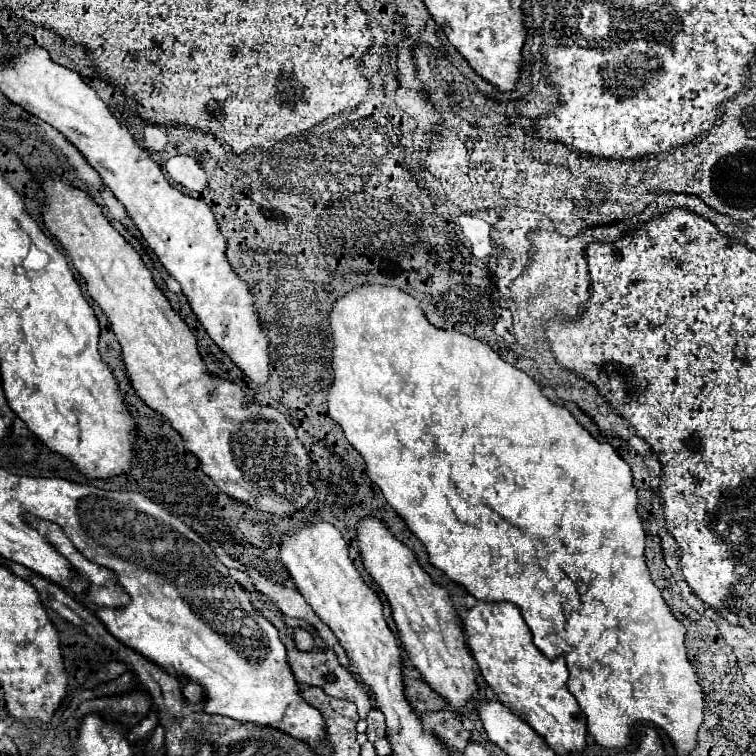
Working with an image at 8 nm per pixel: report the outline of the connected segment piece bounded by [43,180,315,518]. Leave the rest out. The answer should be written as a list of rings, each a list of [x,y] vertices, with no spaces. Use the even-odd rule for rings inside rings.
[[[63,180],[45,182],[43,192],[45,226],[53,236],[57,236],[57,240],[69,252],[75,270],[85,278],[89,296],[107,314],[111,328],[123,348],[123,362],[137,396],[141,396],[141,400],[149,408],[153,408],[169,420],[173,430],[177,430],[179,436],[185,440],[185,448],[193,452],[201,462],[201,470],[215,482],[215,486],[223,494],[241,502],[247,508],[267,512],[275,518],[283,518],[283,514],[293,514],[305,508],[315,496],[315,488],[309,482],[311,458],[301,440],[297,438],[297,432],[291,426],[291,422],[279,410],[253,402],[251,396],[245,394],[245,390],[239,384],[229,382],[225,378],[215,378],[207,372],[205,362],[201,360],[201,354],[197,350],[197,340],[193,332],[171,308],[165,294],[155,286],[153,276],[143,264],[141,256],[109,224],[101,208],[93,202],[89,194],[73,188]]]

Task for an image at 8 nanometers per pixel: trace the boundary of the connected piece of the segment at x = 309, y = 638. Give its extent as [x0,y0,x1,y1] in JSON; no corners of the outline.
[293,628,314,652]

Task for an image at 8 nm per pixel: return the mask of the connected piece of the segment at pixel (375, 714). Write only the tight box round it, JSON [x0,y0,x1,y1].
[367,710,385,742]

